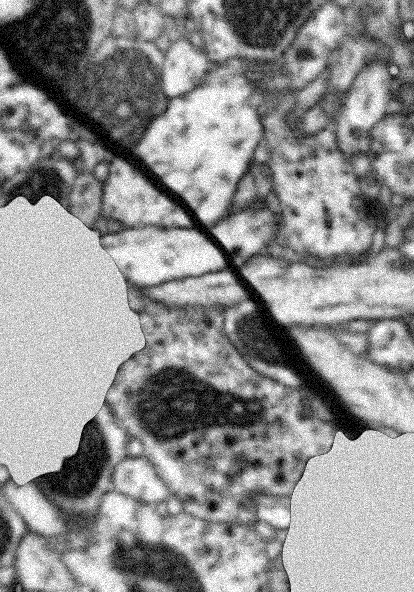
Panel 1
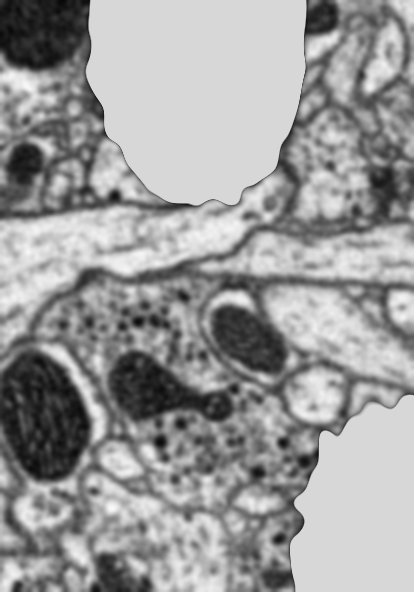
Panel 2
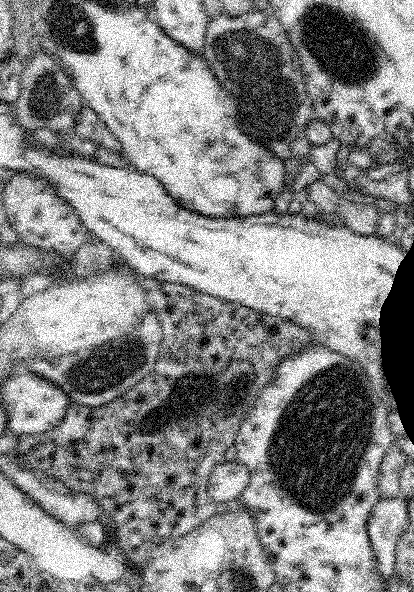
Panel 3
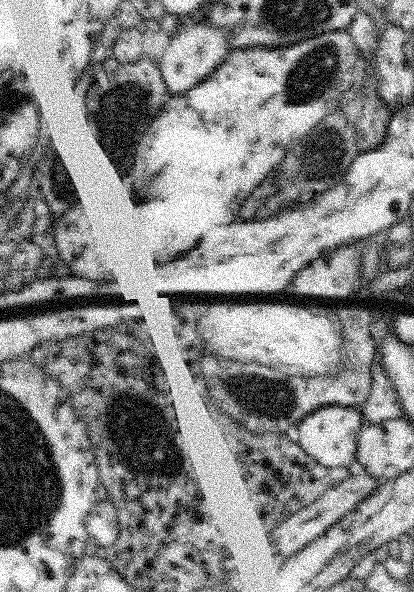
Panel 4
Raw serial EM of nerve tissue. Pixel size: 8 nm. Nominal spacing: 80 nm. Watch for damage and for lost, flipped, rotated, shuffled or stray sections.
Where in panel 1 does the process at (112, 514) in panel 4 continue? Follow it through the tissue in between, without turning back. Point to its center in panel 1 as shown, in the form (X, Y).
(135, 476)

